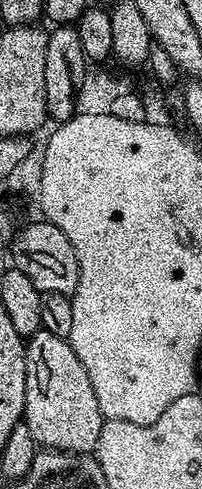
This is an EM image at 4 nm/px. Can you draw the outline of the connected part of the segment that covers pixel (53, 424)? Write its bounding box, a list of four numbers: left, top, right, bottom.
[23,328,106,454]

